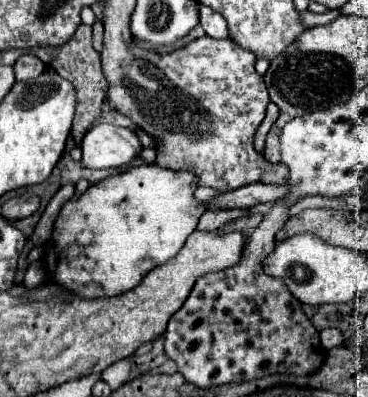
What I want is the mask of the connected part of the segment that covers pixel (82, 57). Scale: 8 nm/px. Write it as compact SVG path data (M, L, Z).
M82 23L76 29L74 37L66 45L62 45L62 47L34 47L34 49L26 49L22 53L36 55L42 63L54 67L60 77L68 79L74 85L74 91L76 91L76 115L74 115L72 131L76 133L76 143L80 143L82 135L86 133L86 129L100 117L100 107L104 103L106 85L108 85L108 81L106 81L106 77L102 73L100 53L92 49L92 27Z

